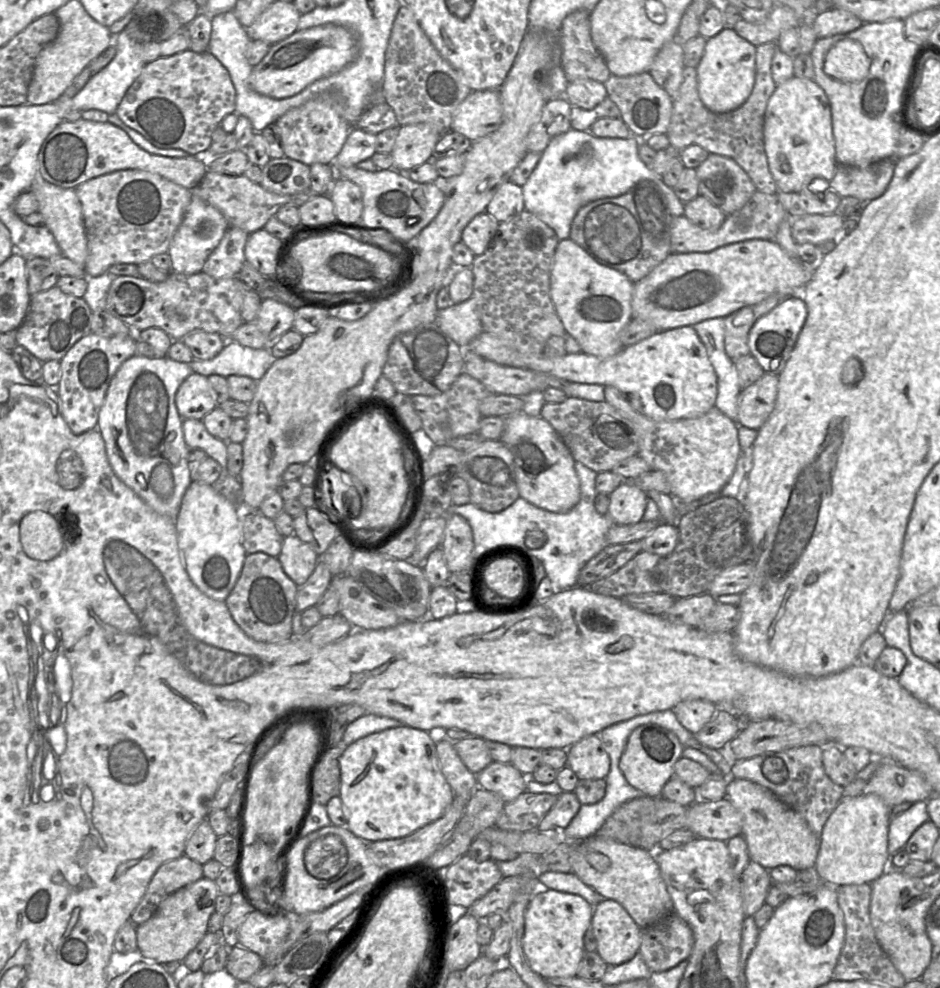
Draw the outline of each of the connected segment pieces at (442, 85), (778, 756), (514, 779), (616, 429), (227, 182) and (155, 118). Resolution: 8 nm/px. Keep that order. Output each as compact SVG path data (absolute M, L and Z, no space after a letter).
M402 4L393 23L385 54L383 95L400 126L429 124L440 135L451 130L453 113L472 92L461 74L432 45L413 11Z
M819 745L801 746L739 760L731 767L730 776L733 779L750 780L770 790L802 815L819 839L824 824L843 796L843 787L834 783L823 769L822 748Z
M492 761L476 775L477 785L498 794L507 803L526 791L528 776L524 776L510 763Z
M567 397L562 403L545 402L540 416L554 428L569 449L575 462L581 462L596 473L611 471L618 462L638 454L638 437L631 422L606 401L594 402L586 399Z
M207 171L199 185L192 190L202 200L218 209L226 218L229 227L236 227L251 234L263 229L268 220L275 216L277 211L284 205L300 207L311 197L322 195L313 192L310 188L297 194L277 194L266 190L260 184L252 182L244 175L230 176Z
M187 49L147 63L126 91L115 114L158 148L181 149L189 155L208 158L213 131L226 115L235 112L235 101L234 85L220 61L209 51L196 53Z

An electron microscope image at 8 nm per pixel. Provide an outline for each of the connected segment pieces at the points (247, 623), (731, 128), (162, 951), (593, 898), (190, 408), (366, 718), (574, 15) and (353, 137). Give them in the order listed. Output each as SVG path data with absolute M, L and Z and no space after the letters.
M255 552L246 554L235 586L224 602L233 620L250 638L264 643L282 643L293 638L292 617L295 613L297 591L298 586L285 574L277 557Z
M764 43L756 47L756 77L753 90L740 107L726 113L714 113L703 104L698 92L697 70L694 67L685 67L679 94L673 101L671 121L666 133L670 147L677 152L690 145L699 145L710 154L733 159L747 173L757 190L767 194L775 194L778 191L764 148L765 112L777 86L771 71L776 50L776 43Z
M202 877L165 897L152 917L136 926L137 947L141 954L158 963L183 961L208 932L208 921L216 911L218 894L216 882Z
M542 871L538 877L539 889L548 888L559 892L576 894L595 907L602 899L591 887L584 884L574 873Z
M193 372L177 390L175 403L183 419L202 420L218 406L208 377Z
M365 714L346 726L342 741L337 745L339 748L345 750L350 744L360 738L372 733L401 726L406 725L392 718L378 716L375 714Z
M579 9L567 15L558 33L561 67L568 82L592 79L605 84L611 73L590 33L591 12Z
M353 127L332 165L350 167L370 159L376 153L376 140L376 135Z

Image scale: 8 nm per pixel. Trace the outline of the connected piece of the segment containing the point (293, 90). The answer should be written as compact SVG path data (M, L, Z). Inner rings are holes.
M329 23L297 30L289 37L271 45L265 57L253 67L249 85L255 92L267 97L292 97L314 81L335 74L350 65L357 52L355 33L343 26Z

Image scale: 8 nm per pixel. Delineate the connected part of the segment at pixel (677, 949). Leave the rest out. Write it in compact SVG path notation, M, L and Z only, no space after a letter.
M676 913L641 930L639 953L651 972L668 970L687 960L692 952L694 945L692 930Z

